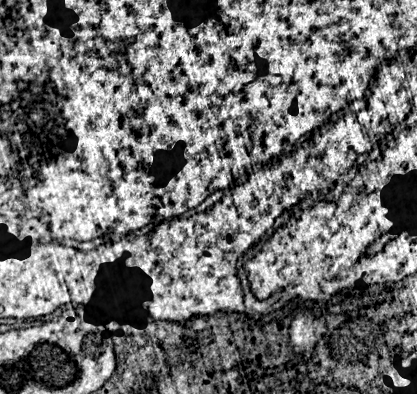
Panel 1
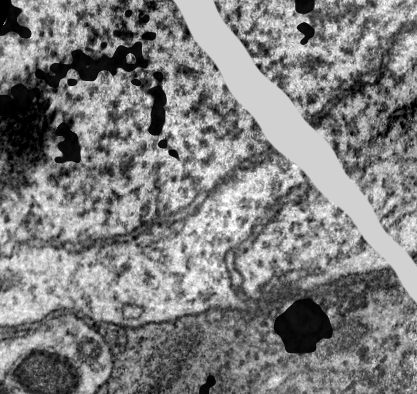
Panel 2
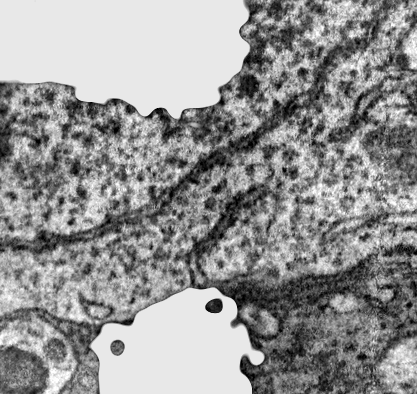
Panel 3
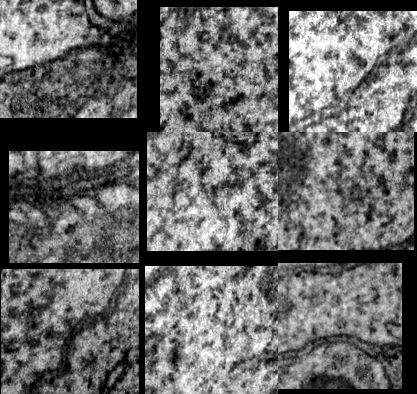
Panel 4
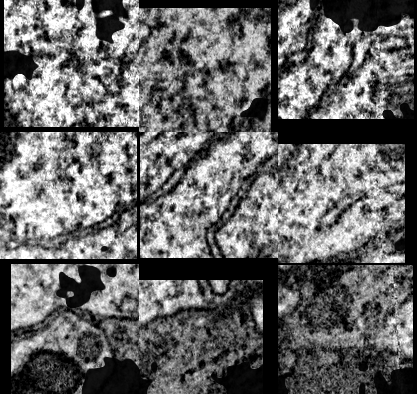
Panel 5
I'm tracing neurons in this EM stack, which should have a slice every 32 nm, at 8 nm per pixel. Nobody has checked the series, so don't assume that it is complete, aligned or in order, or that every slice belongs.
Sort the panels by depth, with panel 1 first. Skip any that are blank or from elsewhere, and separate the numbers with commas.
1, 5, 2, 3, 4

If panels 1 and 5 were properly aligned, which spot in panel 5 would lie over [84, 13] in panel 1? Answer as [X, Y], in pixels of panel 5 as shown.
[24, 14]

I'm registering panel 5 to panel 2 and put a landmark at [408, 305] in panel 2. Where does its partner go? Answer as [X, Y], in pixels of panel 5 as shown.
[382, 271]

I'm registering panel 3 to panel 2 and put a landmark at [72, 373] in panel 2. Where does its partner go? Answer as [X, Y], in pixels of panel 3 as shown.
[37, 371]

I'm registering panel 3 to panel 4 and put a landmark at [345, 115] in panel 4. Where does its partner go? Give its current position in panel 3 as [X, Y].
[161, 215]

